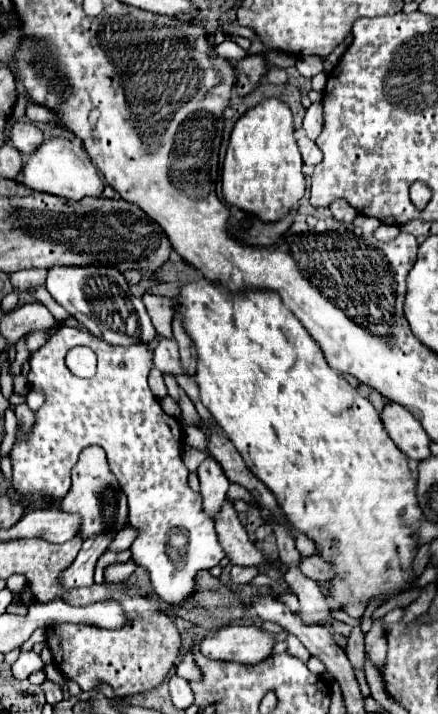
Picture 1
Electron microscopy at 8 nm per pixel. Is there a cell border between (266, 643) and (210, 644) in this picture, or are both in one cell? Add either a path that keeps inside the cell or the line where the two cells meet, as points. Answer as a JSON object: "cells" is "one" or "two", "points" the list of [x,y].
{"cells":"one","points":[[238,646]]}

